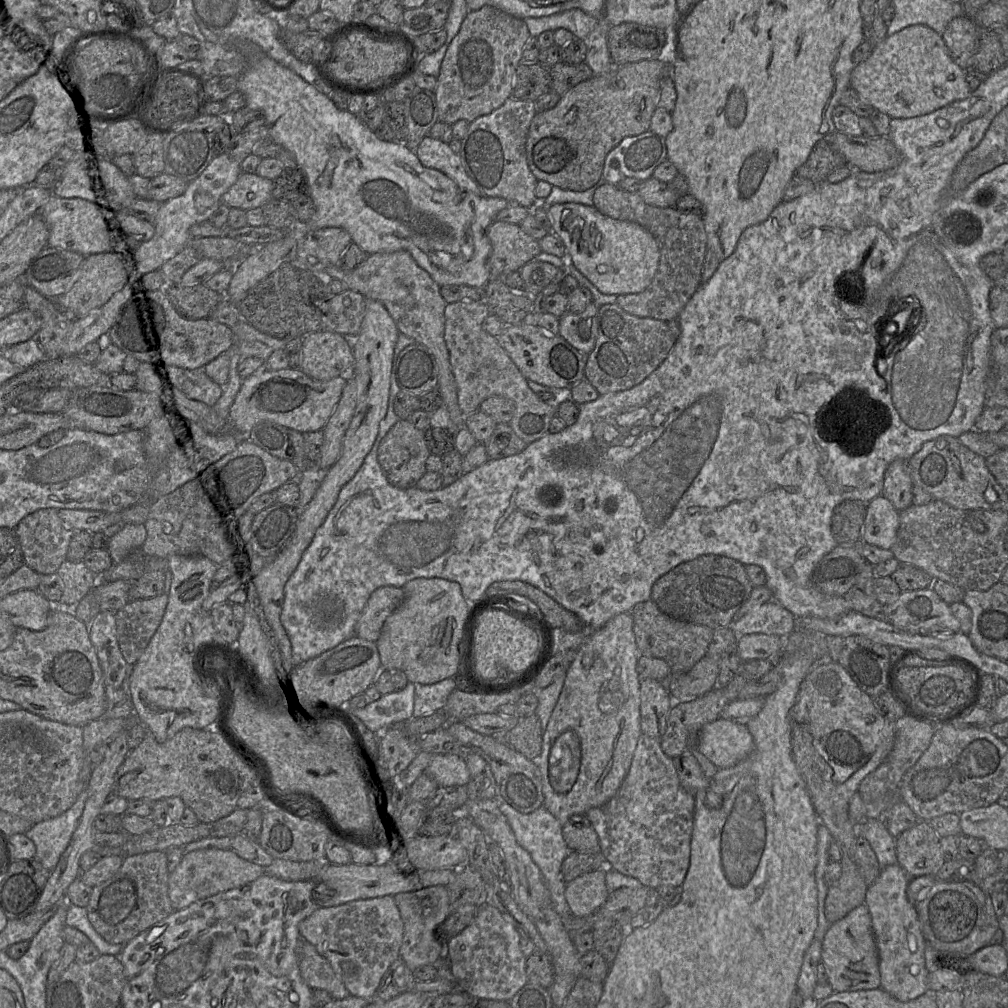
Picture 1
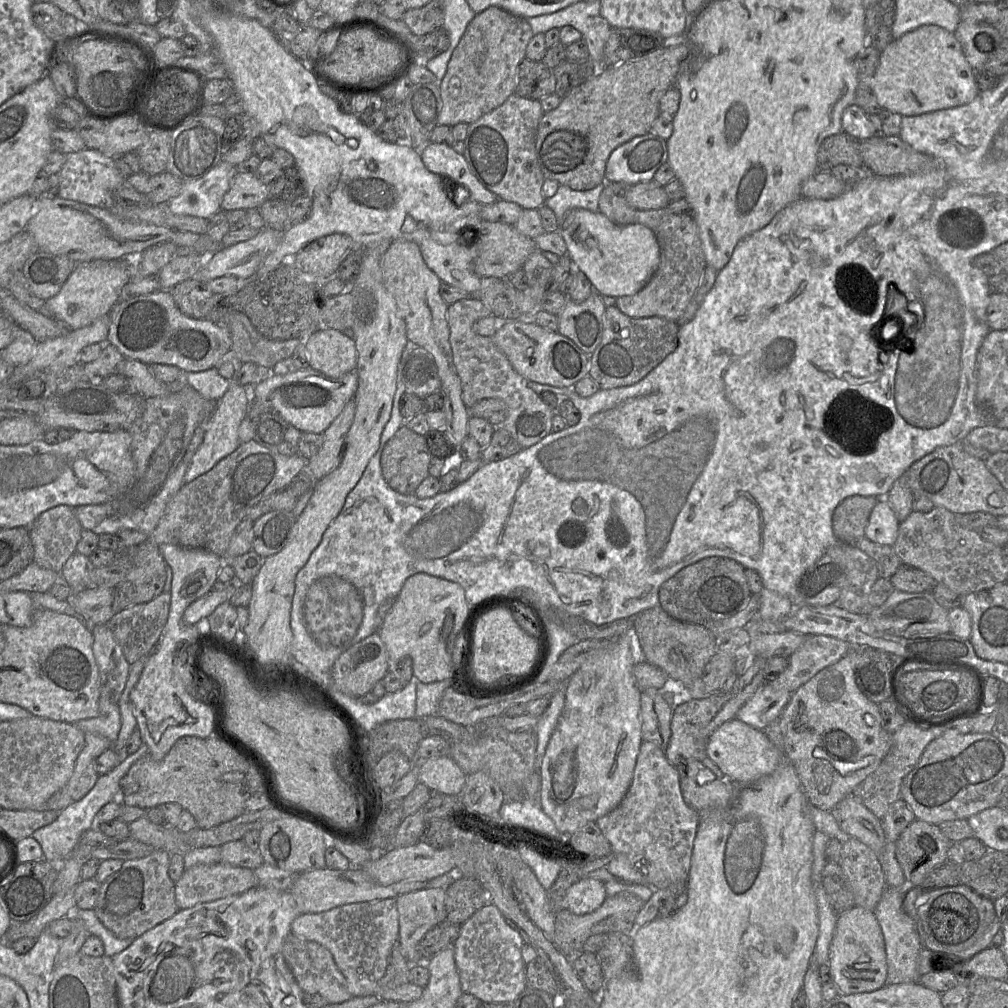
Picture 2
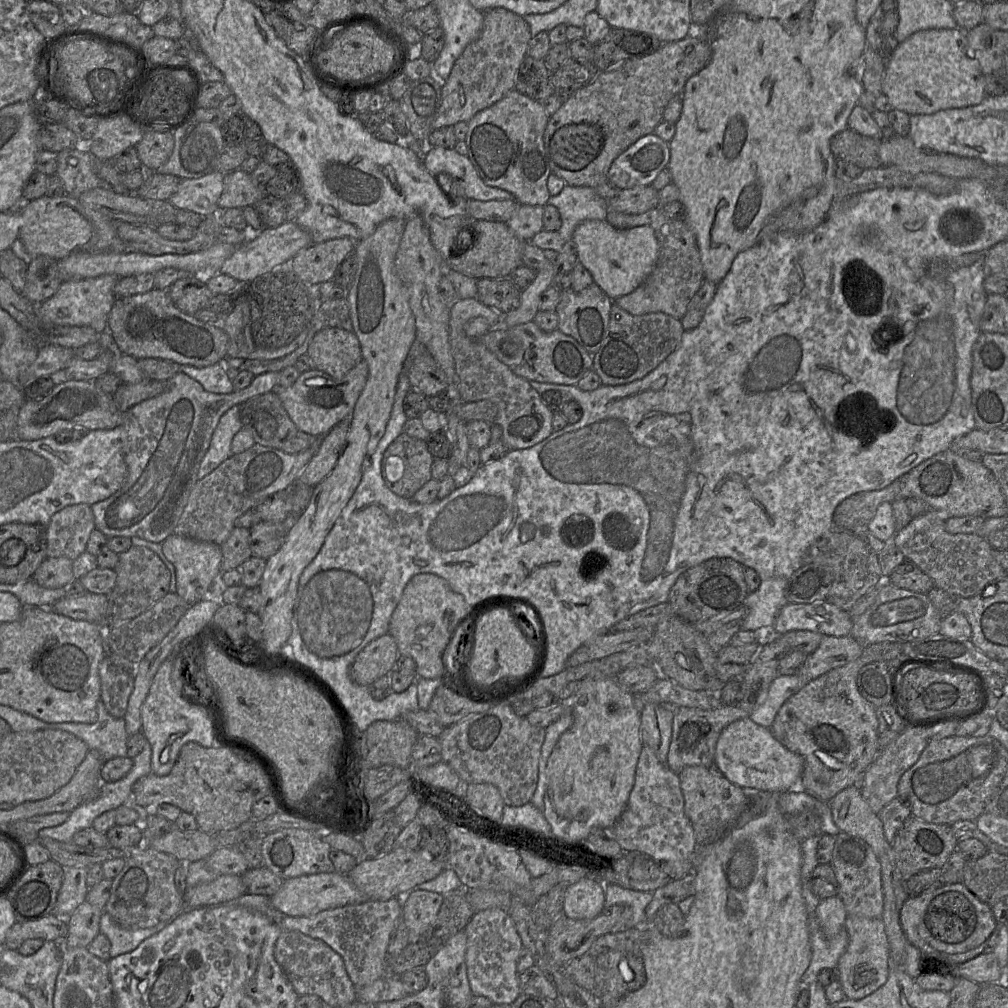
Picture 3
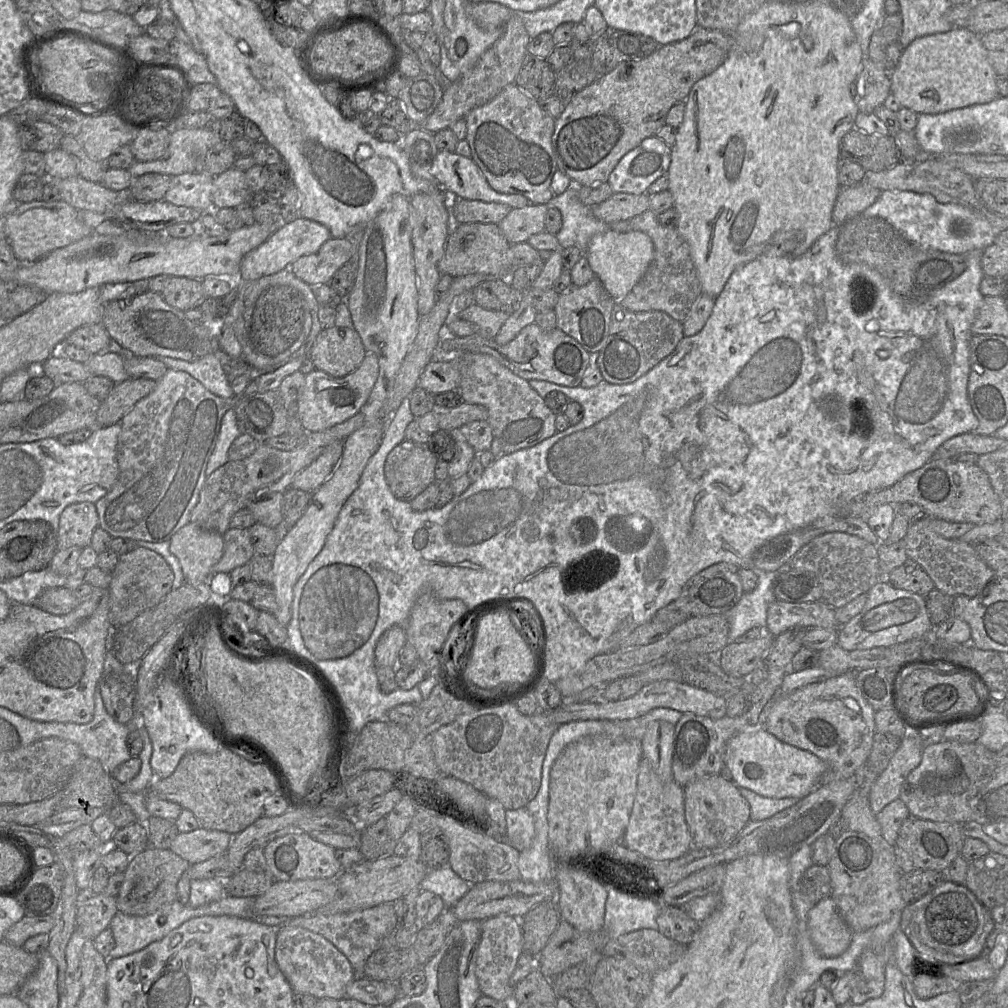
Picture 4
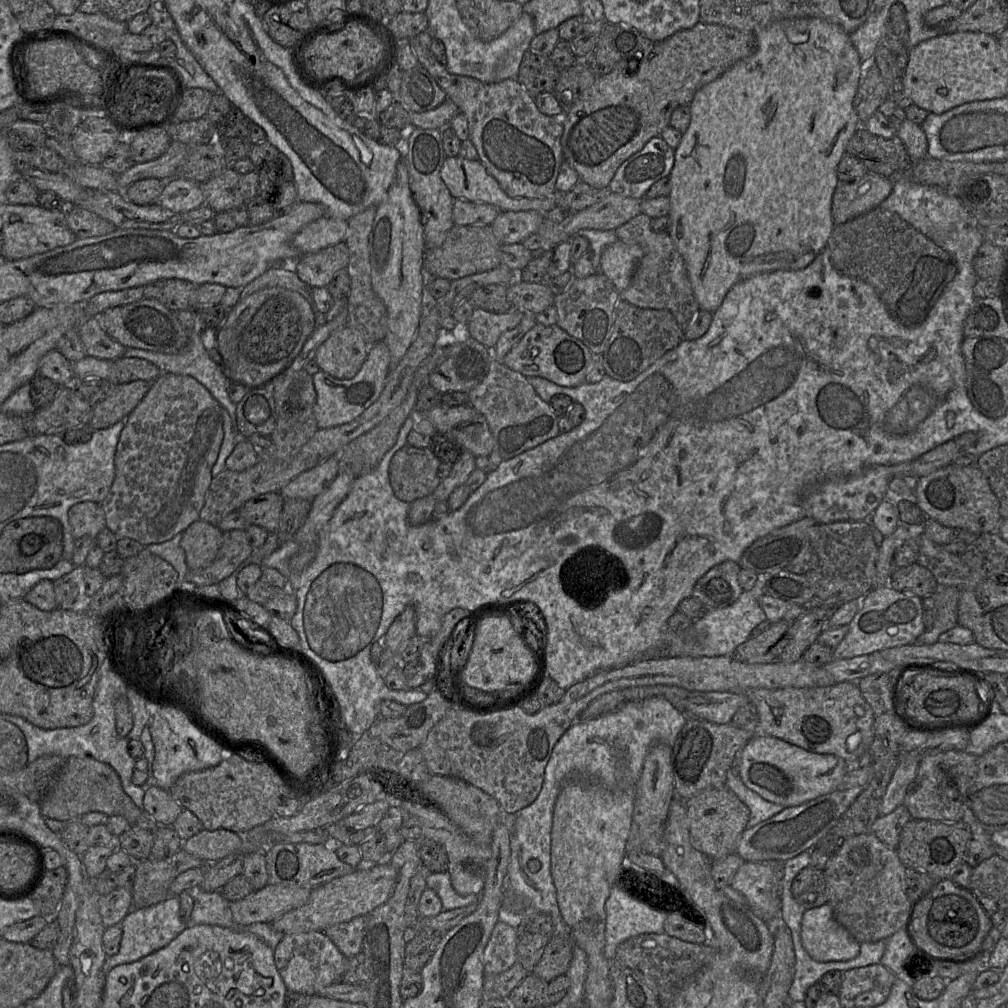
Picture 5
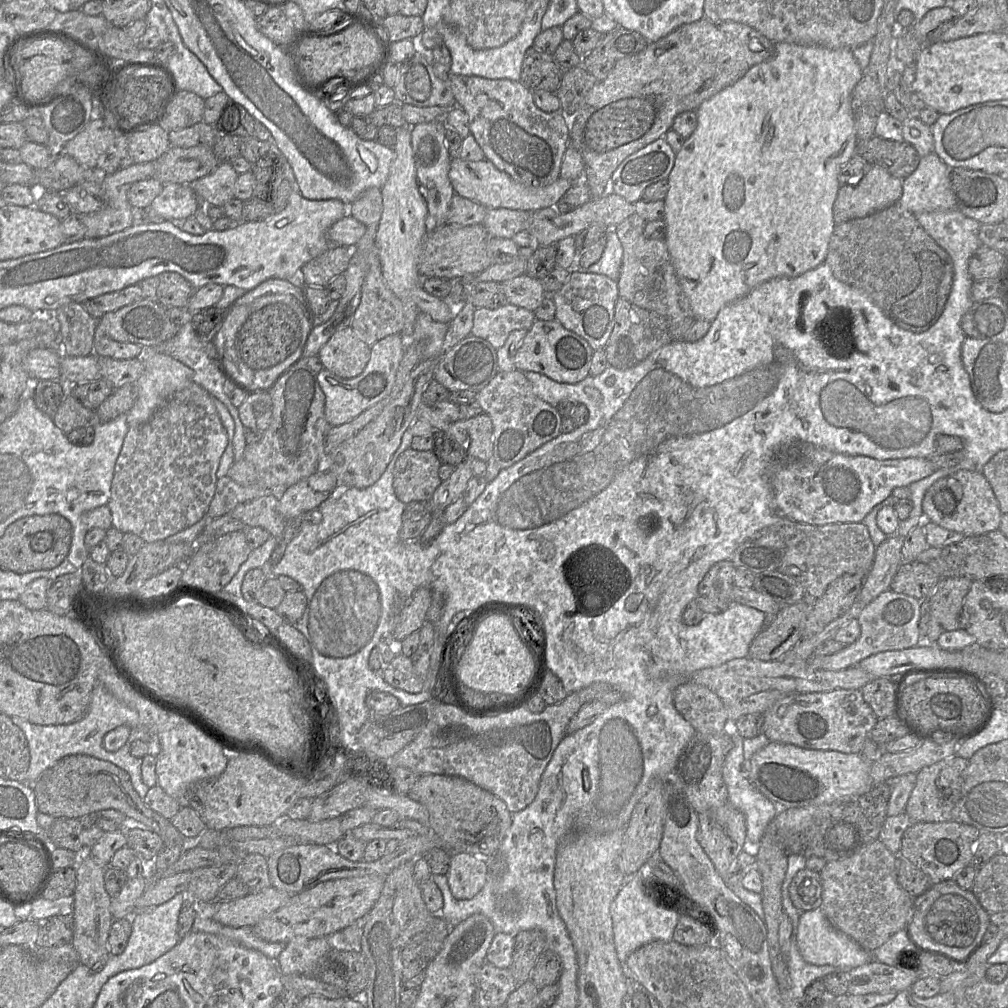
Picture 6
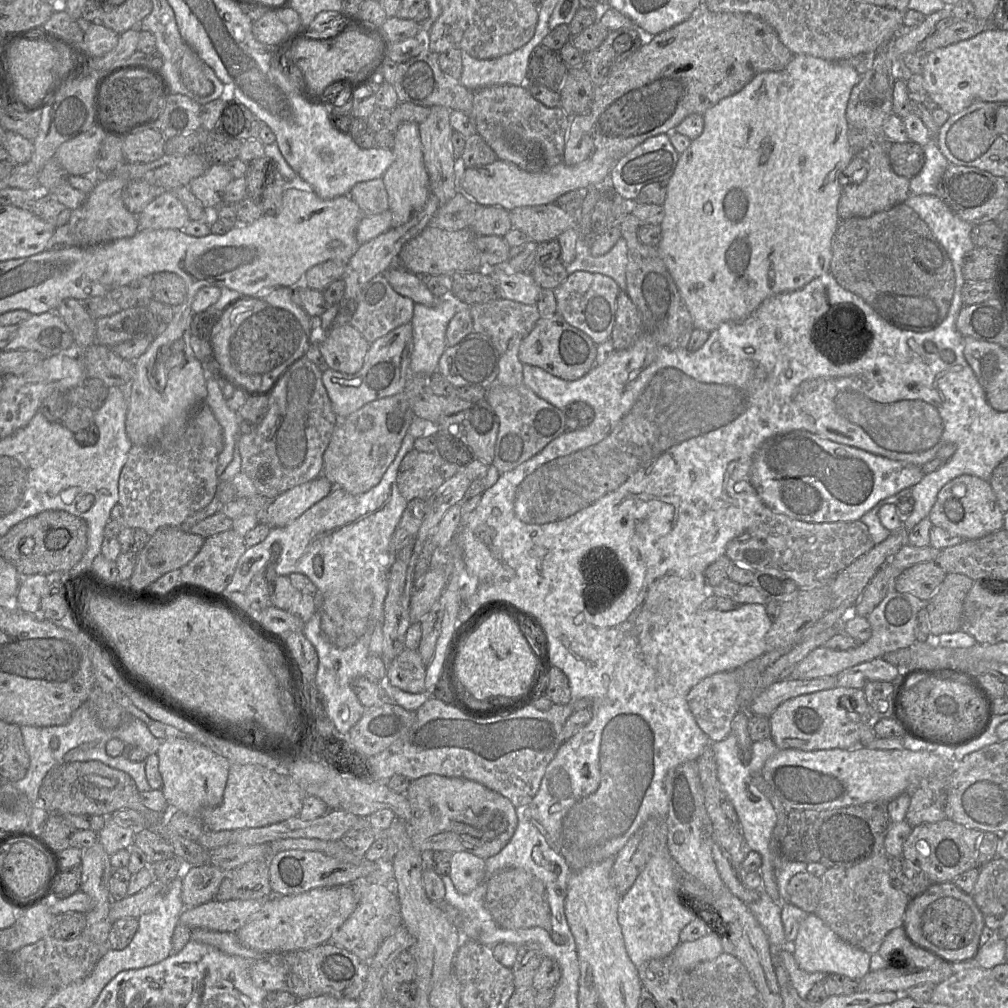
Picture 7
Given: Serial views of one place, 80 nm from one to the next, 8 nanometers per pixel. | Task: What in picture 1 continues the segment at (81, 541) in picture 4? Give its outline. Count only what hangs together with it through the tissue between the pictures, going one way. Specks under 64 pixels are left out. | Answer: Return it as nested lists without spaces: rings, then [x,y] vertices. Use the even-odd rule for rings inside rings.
[[[55,508],[37,510],[24,517],[14,529],[23,556],[24,565],[40,575],[54,574],[66,560],[67,551],[74,531],[68,529]]]

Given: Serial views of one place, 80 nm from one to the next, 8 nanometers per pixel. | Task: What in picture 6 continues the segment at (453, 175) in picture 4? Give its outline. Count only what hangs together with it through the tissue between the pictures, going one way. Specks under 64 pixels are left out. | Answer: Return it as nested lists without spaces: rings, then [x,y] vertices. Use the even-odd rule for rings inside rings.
[[[460,157],[451,160],[448,175],[457,195],[477,202],[487,209],[506,208],[527,212],[555,206],[574,184],[571,180],[559,177],[552,184],[544,187],[528,187],[514,181],[487,159],[475,162],[462,160]]]

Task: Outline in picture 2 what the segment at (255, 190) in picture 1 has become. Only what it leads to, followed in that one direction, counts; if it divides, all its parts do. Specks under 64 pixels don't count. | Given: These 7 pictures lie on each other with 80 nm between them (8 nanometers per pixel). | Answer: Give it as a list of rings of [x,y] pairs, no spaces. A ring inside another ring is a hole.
[[[236,172],[221,201],[224,211],[259,208],[269,199],[269,186],[254,173]]]

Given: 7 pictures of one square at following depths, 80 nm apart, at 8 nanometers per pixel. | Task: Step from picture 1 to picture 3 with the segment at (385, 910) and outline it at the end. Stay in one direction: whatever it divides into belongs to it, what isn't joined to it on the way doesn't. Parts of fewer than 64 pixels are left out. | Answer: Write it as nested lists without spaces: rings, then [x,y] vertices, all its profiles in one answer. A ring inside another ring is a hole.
[[[401,898],[368,900],[324,910],[311,916],[286,915],[279,925],[283,931],[299,931],[311,938],[322,940],[342,957],[355,988],[362,987],[386,975],[389,940],[395,923],[402,914]]]

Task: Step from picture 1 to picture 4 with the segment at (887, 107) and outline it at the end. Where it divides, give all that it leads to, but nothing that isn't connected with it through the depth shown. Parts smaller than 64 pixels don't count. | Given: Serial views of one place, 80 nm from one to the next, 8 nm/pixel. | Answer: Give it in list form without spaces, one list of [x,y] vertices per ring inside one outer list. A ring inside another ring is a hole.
[[[963,27],[922,36],[904,48],[898,65],[890,71],[891,94],[904,108],[917,114],[939,114],[952,109],[991,102],[999,97],[997,74],[991,65],[981,35]]]

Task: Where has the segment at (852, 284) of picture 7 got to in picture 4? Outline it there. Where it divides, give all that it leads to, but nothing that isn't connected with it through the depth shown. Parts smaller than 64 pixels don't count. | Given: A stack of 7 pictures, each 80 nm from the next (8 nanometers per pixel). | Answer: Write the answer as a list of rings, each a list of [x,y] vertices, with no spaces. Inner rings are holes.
[[[858,215],[839,226],[835,252],[844,264],[861,263],[878,271],[895,293],[912,304],[921,304],[967,268],[967,253],[925,249],[909,241],[888,221]]]

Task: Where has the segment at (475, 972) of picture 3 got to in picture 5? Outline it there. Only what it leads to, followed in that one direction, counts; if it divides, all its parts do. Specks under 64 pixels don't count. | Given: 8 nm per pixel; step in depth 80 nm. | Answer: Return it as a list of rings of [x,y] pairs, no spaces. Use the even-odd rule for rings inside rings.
[[[499,920],[483,952],[483,973],[494,975],[507,971],[517,961],[517,929]]]

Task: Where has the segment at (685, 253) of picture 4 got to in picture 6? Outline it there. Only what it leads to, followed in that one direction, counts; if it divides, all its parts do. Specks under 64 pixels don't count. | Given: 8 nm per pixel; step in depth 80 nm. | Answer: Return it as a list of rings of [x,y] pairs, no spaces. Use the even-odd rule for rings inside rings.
[[[634,213],[615,228],[623,247],[618,294],[640,308],[665,316],[669,320],[672,342],[684,340],[695,321],[695,315],[679,284],[665,240],[646,238],[645,224],[646,220]]]

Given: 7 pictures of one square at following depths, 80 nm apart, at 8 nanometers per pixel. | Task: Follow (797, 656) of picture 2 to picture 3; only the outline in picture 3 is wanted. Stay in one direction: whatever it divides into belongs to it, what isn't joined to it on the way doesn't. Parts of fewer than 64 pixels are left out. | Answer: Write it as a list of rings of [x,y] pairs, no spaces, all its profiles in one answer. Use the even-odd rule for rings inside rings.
[[[828,636],[823,638],[817,649],[808,654],[798,674],[813,680],[826,672],[856,660],[862,654],[863,645],[851,636]]]

